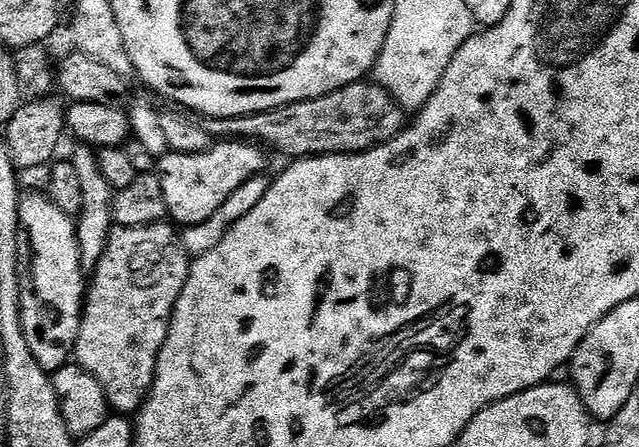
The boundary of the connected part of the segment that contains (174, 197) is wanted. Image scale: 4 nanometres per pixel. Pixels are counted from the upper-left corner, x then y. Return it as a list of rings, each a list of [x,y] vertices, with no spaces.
[[[218,139],[209,149],[199,153],[184,154],[168,151],[163,157],[157,158],[156,172],[160,179],[160,188],[164,191],[164,203],[169,220],[175,226],[185,227],[204,223],[204,219],[212,219],[212,214],[223,205],[224,199],[240,187],[240,183],[248,183],[248,179],[259,176],[266,165],[267,154],[257,144],[237,139]]]

